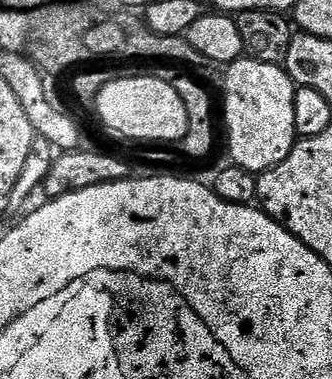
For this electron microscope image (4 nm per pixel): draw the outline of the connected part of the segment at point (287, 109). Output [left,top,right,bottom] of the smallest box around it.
[221,56,297,175]

